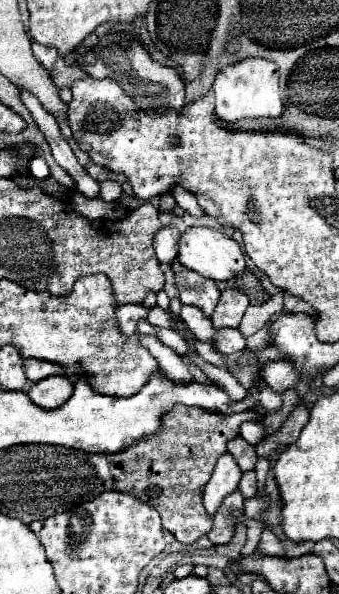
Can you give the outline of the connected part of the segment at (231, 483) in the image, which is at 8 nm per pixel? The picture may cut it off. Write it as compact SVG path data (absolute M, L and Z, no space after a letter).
M224 453L218 459L214 473L203 491L203 504L210 517L216 515L226 495L238 489L238 483L240 483L240 467L236 465L230 453Z

